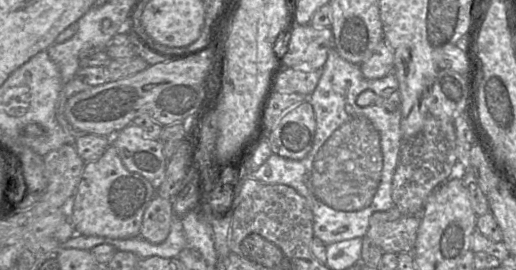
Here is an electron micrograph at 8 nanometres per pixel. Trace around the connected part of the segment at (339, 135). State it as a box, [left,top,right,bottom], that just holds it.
[245,49,402,245]

